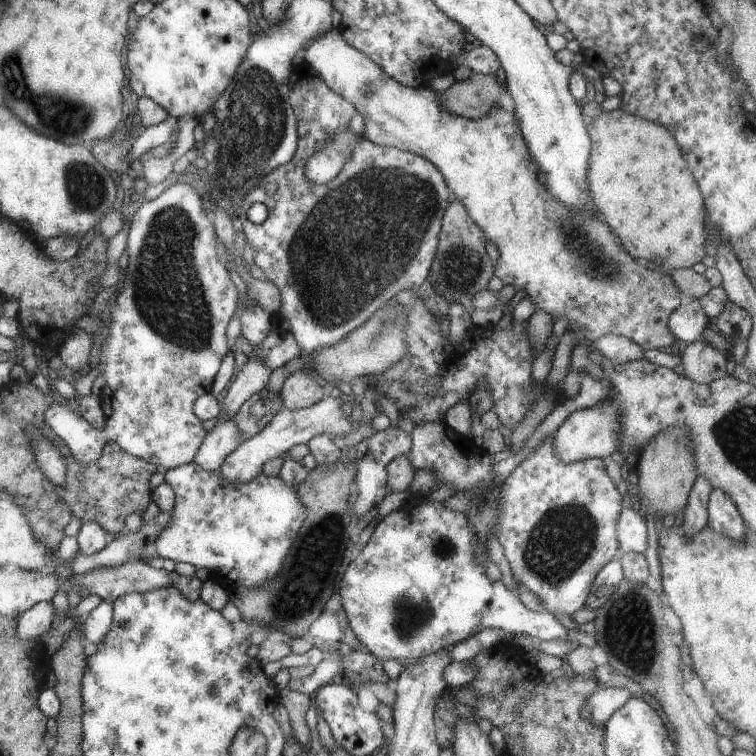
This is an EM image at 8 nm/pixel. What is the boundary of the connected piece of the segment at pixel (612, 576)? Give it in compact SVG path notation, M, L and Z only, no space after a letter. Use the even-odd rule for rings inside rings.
M615 557L592 580L590 590L588 590L586 608L592 610L600 608L607 598L614 594L614 590L622 578L625 576L624 570L622 570L621 557Z

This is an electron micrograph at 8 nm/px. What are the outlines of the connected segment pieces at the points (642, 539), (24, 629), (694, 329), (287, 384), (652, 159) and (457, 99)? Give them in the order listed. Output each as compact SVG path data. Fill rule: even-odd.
M623 508L617 525L619 546L622 553L644 553L648 548L648 528L646 519L632 508Z
M51 601L39 602L18 616L16 634L20 640L39 638L57 622L54 618L56 610Z
M695 299L678 306L670 315L668 326L675 338L691 343L701 338L708 321L700 300Z
M294 371L288 375L280 391L283 408L290 410L312 406L326 395L325 388L322 388L308 373L301 371Z
M622 109L604 111L588 121L586 130L592 140L587 178L590 200L604 215L612 232L622 240L628 254L644 263L652 260L672 271L701 263L706 255L704 198L672 133L661 124L626 114Z
M473 72L468 79L454 81L448 90L436 93L448 114L477 119L488 116L494 106L499 106L501 93L506 91L507 87L499 84L495 74Z

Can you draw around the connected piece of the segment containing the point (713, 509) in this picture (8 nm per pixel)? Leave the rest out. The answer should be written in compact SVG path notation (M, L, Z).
M713 488L708 505L708 528L734 539L744 539L747 525L732 498L720 488Z

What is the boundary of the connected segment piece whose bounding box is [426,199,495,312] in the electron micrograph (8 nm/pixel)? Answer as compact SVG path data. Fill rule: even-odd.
M455 199L447 206L438 240L437 256L432 260L432 268L426 280L432 284L436 294L445 298L449 304L458 302L468 312L472 312L473 296L479 290L487 288L488 282L495 276L495 266L486 251L487 238L484 231L470 218L468 210L460 200Z

